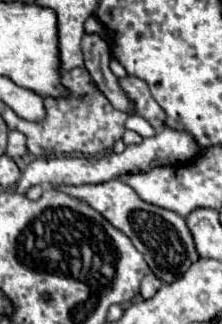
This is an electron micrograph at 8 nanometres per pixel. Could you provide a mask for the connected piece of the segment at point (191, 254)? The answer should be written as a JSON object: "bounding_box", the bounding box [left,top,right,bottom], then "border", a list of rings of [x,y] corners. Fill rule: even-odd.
{"bounding_box":[59,181,199,281],"border":[[[109,181],[99,185],[59,185],[59,191],[67,193],[73,199],[79,199],[99,211],[113,227],[123,231],[131,243],[137,247],[139,253],[143,253],[147,265],[161,281],[173,281],[175,273],[181,273],[189,267],[189,263],[197,261],[199,255],[193,247],[193,239],[189,235],[189,229],[185,225],[185,219],[179,217],[173,211],[161,209],[157,205],[145,203],[127,183],[123,181]]]}

